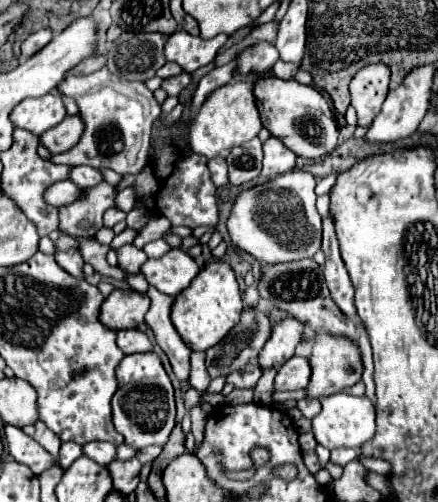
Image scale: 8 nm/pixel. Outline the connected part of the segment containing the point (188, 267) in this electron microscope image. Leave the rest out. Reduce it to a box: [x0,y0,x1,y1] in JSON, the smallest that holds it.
[141,249,199,295]

